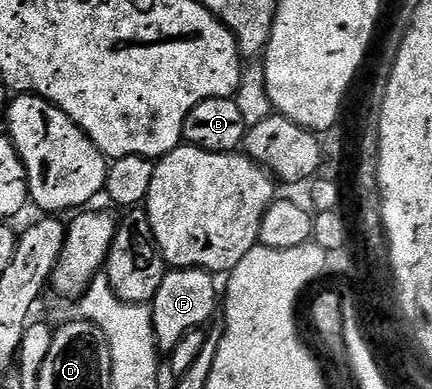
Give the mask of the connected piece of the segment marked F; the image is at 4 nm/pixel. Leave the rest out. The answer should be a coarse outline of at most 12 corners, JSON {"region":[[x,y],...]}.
{"region":[[205,269],[165,274],[151,319],[162,354],[219,313]]}

